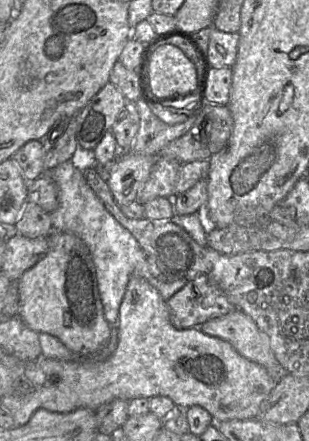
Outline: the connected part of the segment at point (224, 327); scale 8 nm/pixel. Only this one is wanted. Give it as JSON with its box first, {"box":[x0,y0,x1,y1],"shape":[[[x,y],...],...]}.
{"box":[198,309,288,382],"shape":[[[240,309],[210,319],[198,328],[207,335],[229,342],[240,355],[263,366],[276,382],[288,373],[276,359],[269,336]]]}

